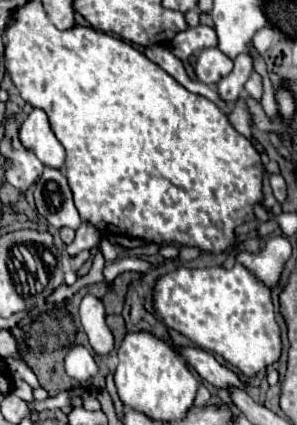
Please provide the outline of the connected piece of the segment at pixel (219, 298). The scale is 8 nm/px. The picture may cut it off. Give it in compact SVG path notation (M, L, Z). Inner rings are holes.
M241 264L229 270L213 266L167 272L153 286L153 306L167 328L181 332L199 348L223 356L243 376L255 376L281 356L281 328L275 320L271 292Z

